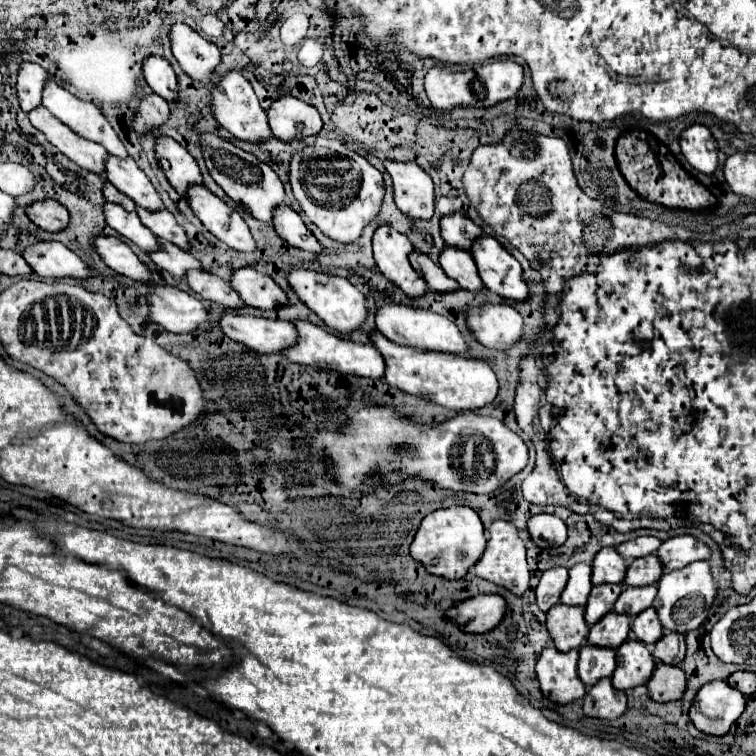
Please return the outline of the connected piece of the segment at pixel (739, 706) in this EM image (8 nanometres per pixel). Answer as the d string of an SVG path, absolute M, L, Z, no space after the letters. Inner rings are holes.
M712 681L698 691L690 707L690 719L702 733L726 735L732 723L744 713L744 707L746 697L738 689L726 681Z

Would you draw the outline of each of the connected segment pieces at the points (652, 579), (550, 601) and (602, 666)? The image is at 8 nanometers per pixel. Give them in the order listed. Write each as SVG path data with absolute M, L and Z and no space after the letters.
M658 555L640 557L640 559L634 559L632 565L628 567L624 583L626 585L636 585L636 587L652 585L652 583L658 583L662 571L664 571L664 565L662 565Z
M552 567L542 573L540 583L536 587L536 601L544 613L560 601L566 581L568 581L568 569L564 569L564 567Z
M584 643L580 647L580 661L578 661L578 677L584 681L586 687L600 681L602 677L610 677L616 669L616 651L610 647L594 647Z

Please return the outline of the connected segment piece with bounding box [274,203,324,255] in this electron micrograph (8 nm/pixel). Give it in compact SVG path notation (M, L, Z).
M284 203L284 207L276 209L274 229L288 245L292 245L296 249L316 253L316 255L320 255L324 251L324 247L316 241L316 237L306 229L300 215L294 209L290 209L286 203Z

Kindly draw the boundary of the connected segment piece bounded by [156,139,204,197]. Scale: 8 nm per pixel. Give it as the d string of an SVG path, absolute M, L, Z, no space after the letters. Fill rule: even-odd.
M174 139L156 141L156 159L160 161L166 179L180 197L188 195L190 185L204 185L196 159Z

